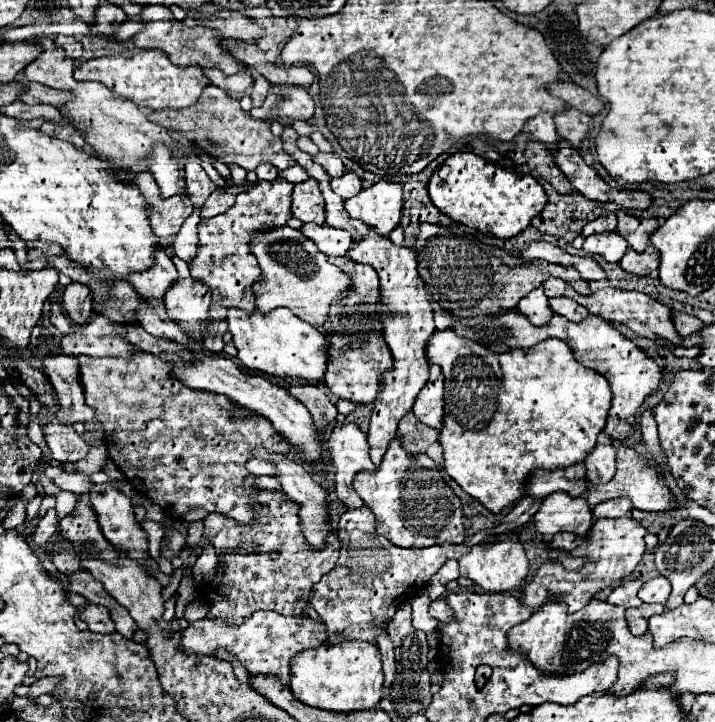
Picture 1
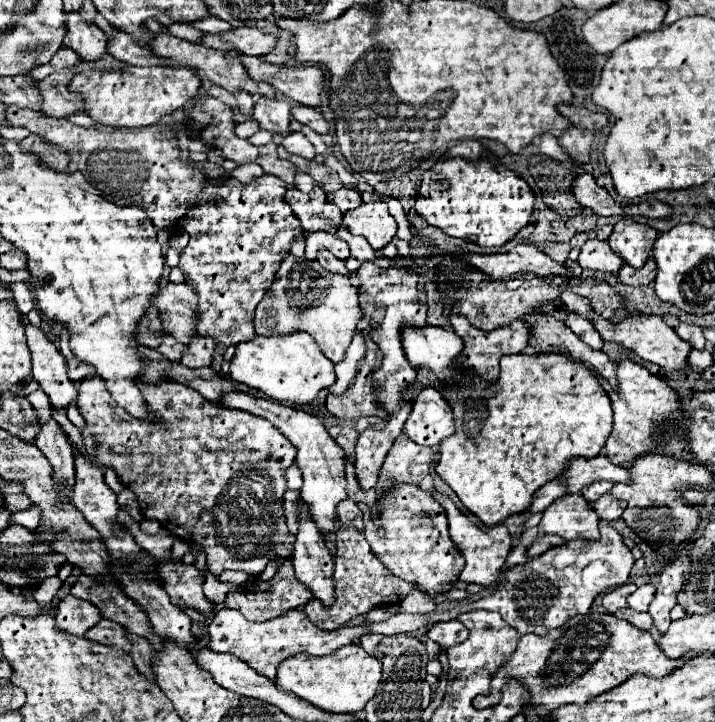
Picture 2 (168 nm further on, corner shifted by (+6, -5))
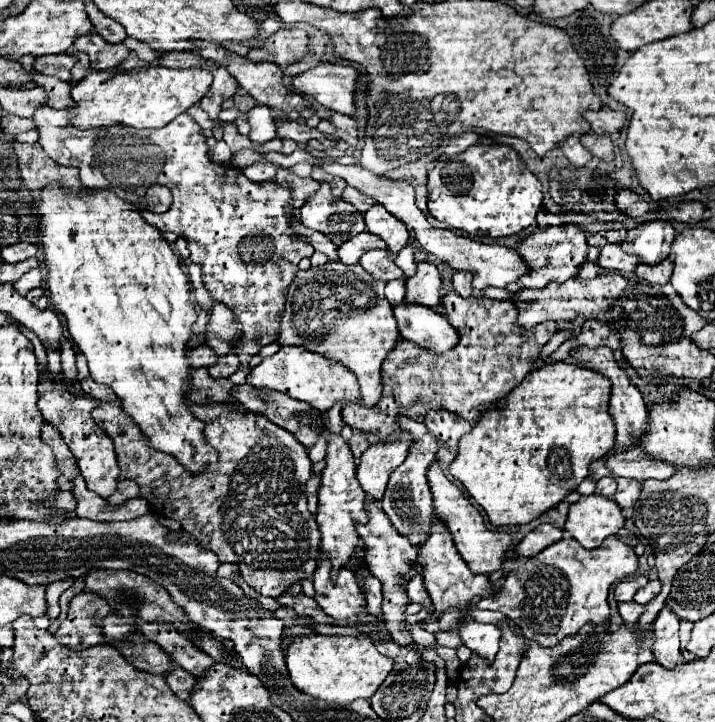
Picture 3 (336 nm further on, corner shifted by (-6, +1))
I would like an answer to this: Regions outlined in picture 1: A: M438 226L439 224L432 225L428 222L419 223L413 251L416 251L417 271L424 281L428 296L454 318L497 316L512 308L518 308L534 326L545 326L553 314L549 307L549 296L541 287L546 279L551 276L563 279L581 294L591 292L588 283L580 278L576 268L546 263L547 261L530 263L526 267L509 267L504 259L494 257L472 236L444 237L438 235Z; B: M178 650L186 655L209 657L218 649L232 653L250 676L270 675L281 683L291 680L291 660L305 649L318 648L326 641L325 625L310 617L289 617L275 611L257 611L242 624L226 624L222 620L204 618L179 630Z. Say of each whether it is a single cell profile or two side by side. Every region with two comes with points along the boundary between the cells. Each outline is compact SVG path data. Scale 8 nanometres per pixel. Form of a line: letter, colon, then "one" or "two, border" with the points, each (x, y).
A: two, border (540, 286), (535, 286), (529, 290), (517, 302), (517, 307)
B: one

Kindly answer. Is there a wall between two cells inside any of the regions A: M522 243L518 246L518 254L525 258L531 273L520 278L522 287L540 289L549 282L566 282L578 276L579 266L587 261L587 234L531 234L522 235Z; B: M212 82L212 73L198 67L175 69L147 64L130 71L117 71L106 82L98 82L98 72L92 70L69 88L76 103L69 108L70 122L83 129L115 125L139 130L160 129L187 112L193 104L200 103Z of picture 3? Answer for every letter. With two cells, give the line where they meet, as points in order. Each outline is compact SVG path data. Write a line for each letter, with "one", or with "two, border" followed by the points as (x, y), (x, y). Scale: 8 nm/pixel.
A: one
B: one

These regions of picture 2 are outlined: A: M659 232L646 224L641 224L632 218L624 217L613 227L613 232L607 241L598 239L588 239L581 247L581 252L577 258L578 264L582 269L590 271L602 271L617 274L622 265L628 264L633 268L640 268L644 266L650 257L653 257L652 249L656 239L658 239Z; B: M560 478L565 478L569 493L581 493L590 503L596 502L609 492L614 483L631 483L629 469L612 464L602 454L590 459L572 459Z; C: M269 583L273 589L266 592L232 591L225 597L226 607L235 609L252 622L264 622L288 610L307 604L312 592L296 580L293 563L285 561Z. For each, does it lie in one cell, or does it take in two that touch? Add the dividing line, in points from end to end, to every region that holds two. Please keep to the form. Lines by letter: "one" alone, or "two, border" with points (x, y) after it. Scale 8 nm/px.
A: two, border (607, 241), (609, 246), (625, 263)
B: two, border (613, 483), (609, 480), (596, 480), (588, 483), (581, 492)
C: one

